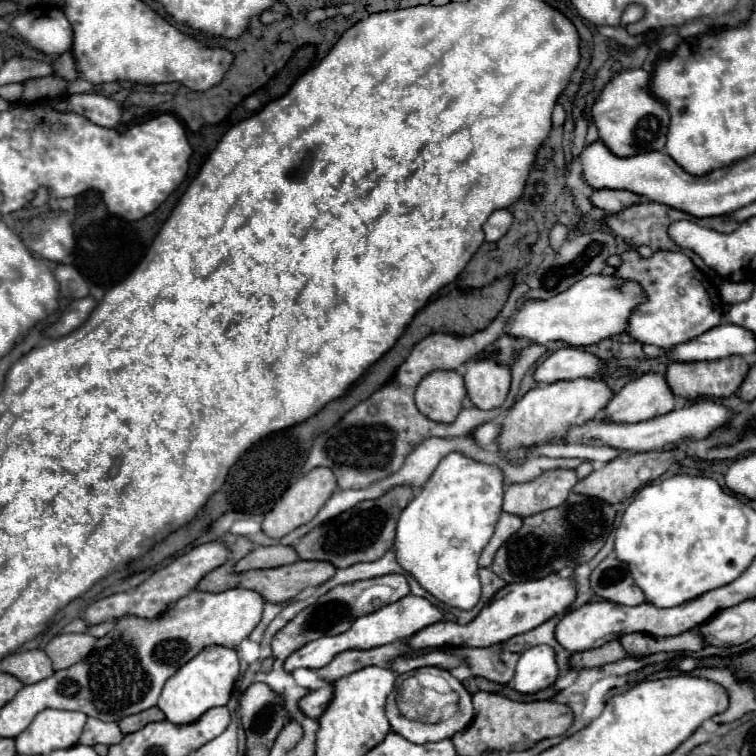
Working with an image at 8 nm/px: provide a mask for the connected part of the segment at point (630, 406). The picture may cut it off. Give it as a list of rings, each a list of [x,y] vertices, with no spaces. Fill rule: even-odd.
[[[641,374],[639,378],[627,382],[621,392],[609,400],[601,412],[601,418],[617,424],[639,422],[667,414],[675,406],[677,400],[671,394],[665,376]]]

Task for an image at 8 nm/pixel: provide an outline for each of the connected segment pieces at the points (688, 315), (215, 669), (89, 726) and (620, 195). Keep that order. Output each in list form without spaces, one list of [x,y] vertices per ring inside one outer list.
[[[625,252],[621,258],[623,264],[619,266],[617,276],[639,282],[649,296],[649,300],[637,306],[629,318],[627,334],[637,342],[671,350],[721,324],[723,302],[719,300],[717,286],[705,274],[695,274],[699,270],[683,252],[655,252],[649,260],[641,258],[637,252]]]
[[[209,646],[181,666],[163,686],[157,706],[163,710],[165,718],[173,724],[191,724],[201,718],[207,710],[215,706],[225,706],[231,698],[233,684],[239,676],[237,652],[223,646]]]
[[[89,718],[83,732],[81,732],[79,744],[87,744],[87,746],[107,744],[107,746],[113,746],[113,744],[121,742],[121,738],[123,738],[123,734],[121,734],[121,730],[115,722],[101,722],[97,718]]]
[[[593,190],[593,194],[589,196],[589,202],[605,212],[621,212],[623,208],[635,204],[639,200],[637,194],[629,192],[629,190]]]

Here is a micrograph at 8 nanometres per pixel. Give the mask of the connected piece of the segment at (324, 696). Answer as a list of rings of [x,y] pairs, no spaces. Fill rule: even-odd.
[[[331,686],[321,688],[321,690],[315,690],[315,692],[309,692],[307,696],[303,696],[299,700],[299,710],[305,716],[317,720],[323,714],[323,708],[327,706],[327,700],[331,700]]]

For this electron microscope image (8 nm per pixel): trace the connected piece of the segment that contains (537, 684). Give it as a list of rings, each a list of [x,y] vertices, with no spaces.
[[[543,644],[523,652],[523,656],[517,662],[511,686],[521,694],[535,694],[539,690],[549,688],[555,682],[555,678],[555,652]]]

